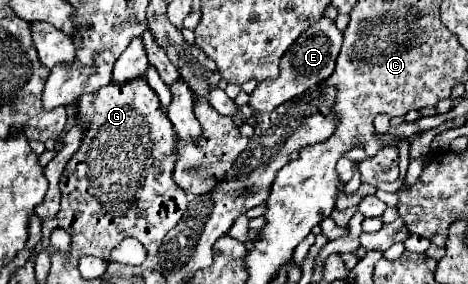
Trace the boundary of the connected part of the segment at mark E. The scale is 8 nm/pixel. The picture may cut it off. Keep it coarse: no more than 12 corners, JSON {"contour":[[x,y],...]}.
{"contour":[[323,17],[249,97],[267,113],[335,71],[343,33]]}

